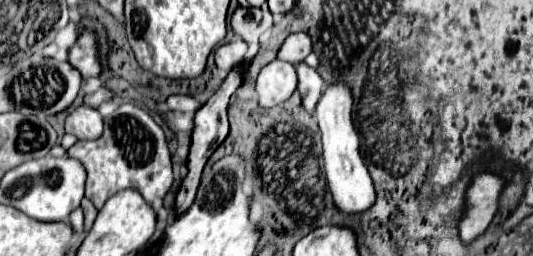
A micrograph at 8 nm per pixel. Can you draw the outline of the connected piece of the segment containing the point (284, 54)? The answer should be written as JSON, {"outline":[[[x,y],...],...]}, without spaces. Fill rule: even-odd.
{"outline":[[[298,32],[298,34],[290,34],[282,48],[278,50],[278,60],[284,60],[284,62],[290,62],[292,66],[298,66],[300,62],[304,62],[304,58],[312,52],[312,44],[310,44],[310,36],[306,36],[304,32]]]}

